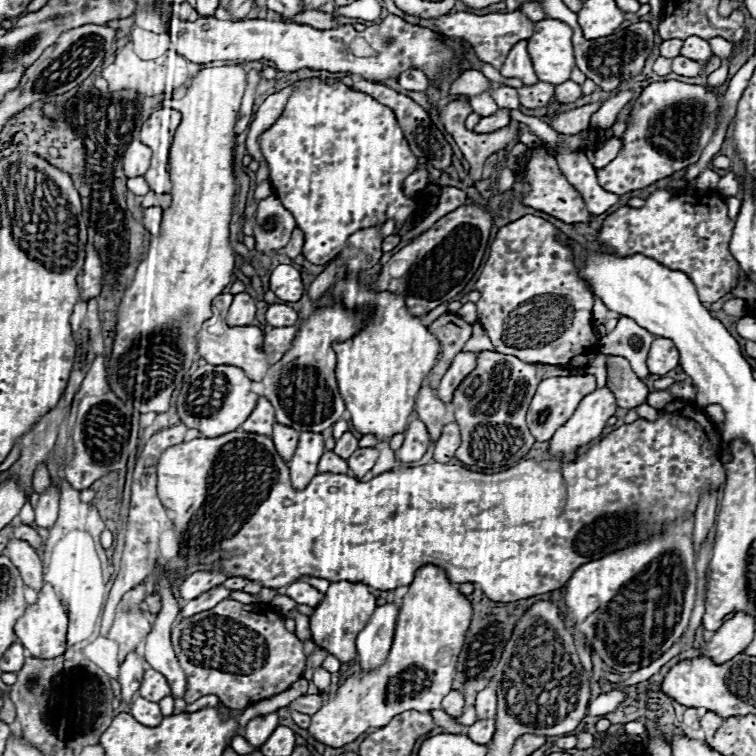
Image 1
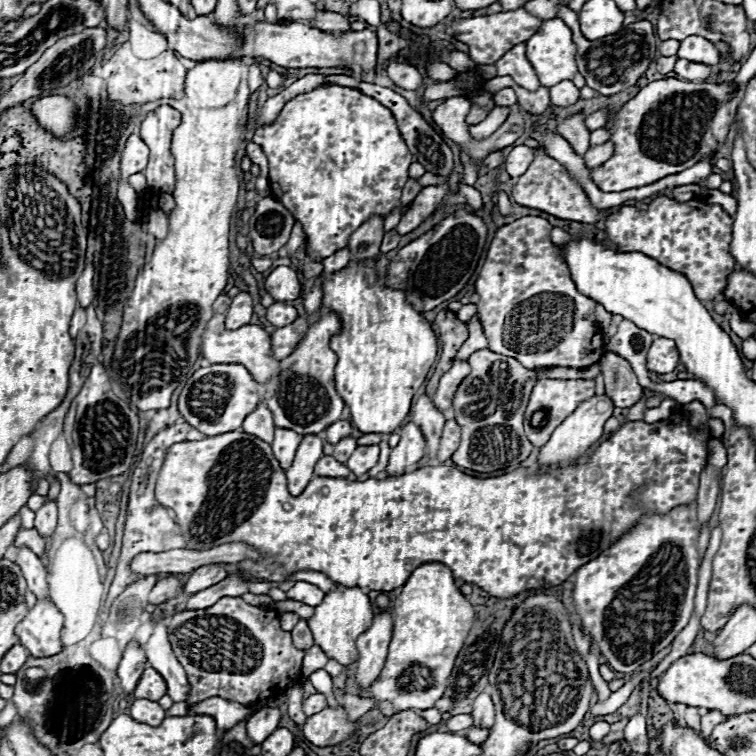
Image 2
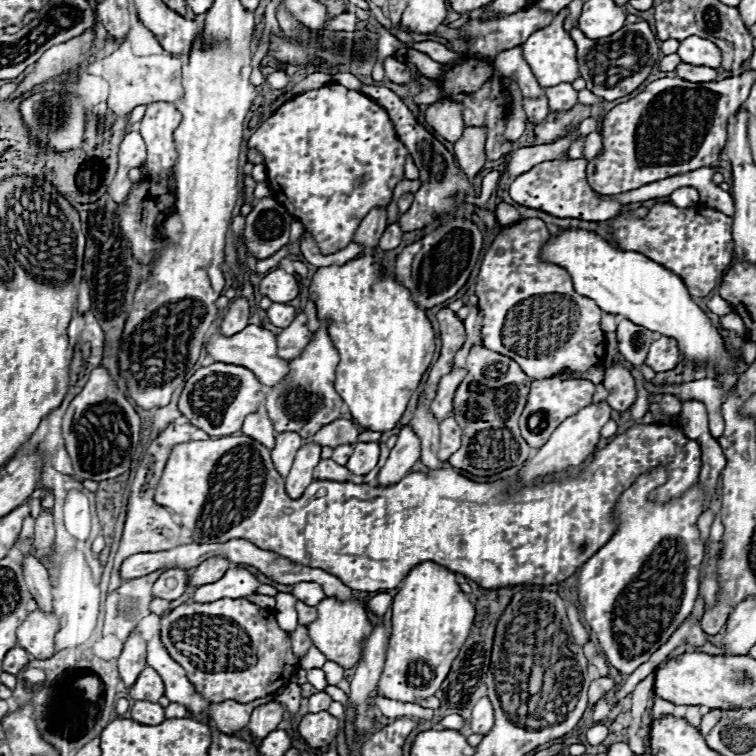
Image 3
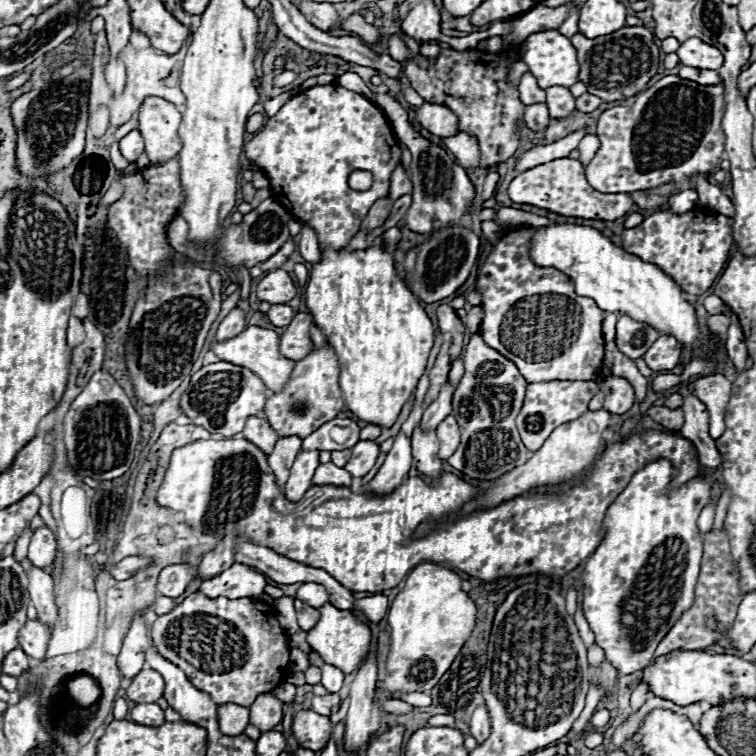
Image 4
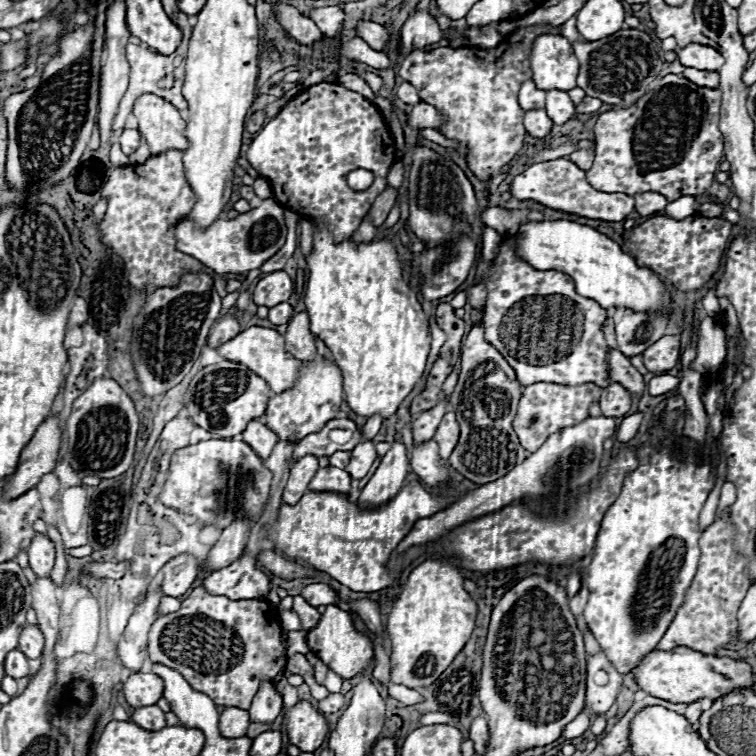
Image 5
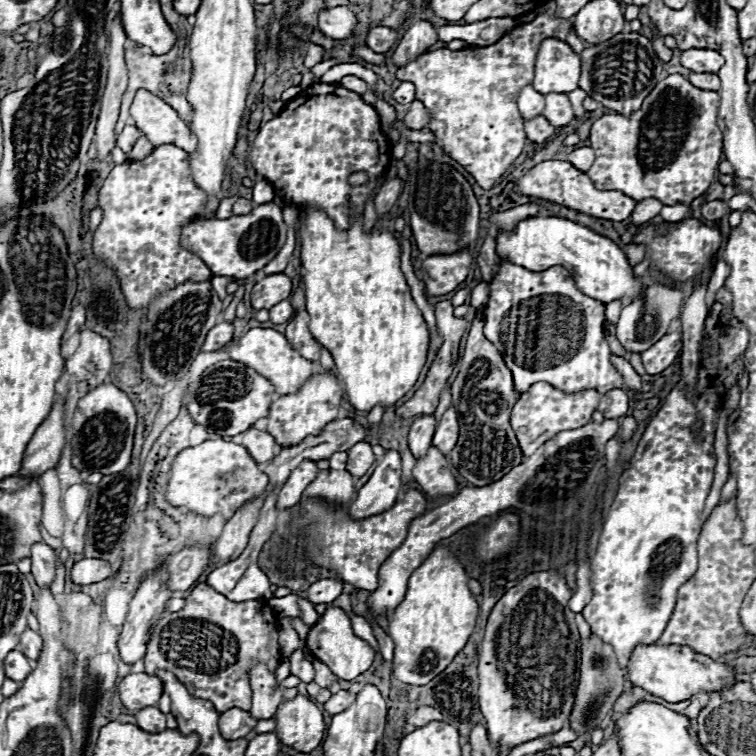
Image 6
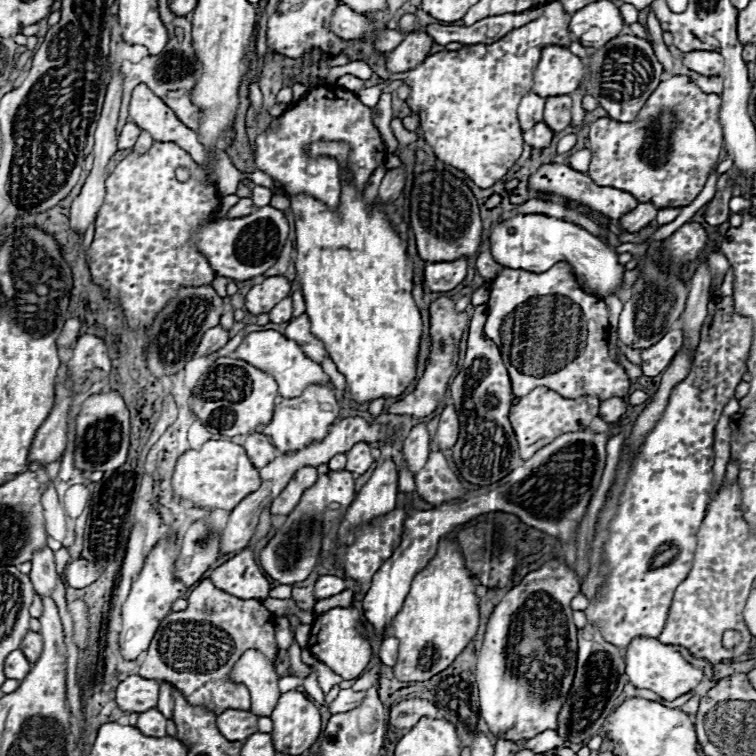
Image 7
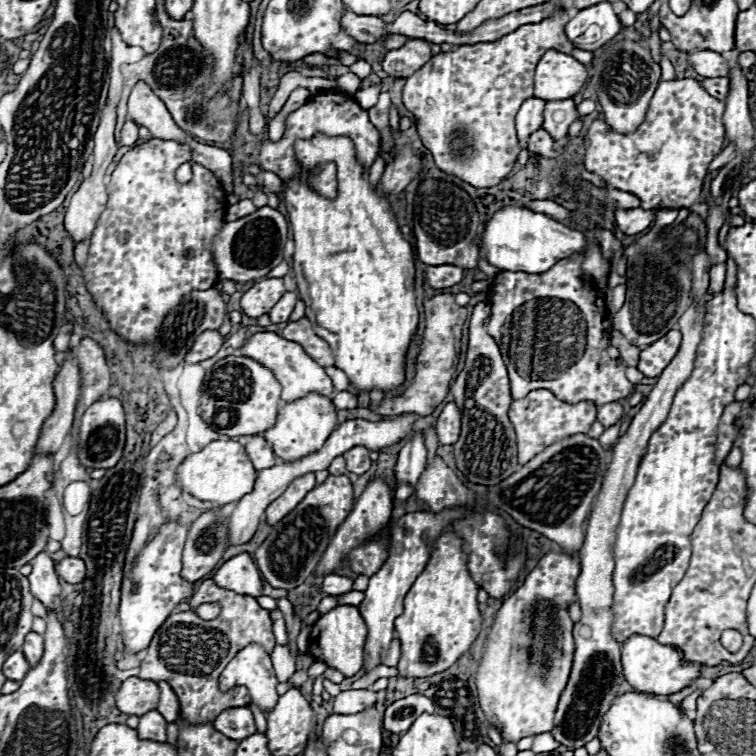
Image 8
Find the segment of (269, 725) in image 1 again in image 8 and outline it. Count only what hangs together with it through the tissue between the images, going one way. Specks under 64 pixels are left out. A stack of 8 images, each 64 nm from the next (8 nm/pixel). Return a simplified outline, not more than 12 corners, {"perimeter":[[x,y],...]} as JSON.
{"perimeter":[[248,644],[218,680],[220,692],[246,686],[262,712],[276,706],[270,654]]}

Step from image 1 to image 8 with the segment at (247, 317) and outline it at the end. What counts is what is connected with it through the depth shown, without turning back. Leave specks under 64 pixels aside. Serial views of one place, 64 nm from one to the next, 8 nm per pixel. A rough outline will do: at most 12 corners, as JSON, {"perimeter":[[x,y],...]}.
{"perimeter":[[216,330],[202,332],[184,356],[184,364],[212,358],[224,344]]}

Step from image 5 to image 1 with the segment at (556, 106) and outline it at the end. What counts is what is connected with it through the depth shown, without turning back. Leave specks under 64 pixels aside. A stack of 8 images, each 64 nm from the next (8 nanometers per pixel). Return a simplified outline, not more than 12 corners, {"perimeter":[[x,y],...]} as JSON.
{"perimeter":[[566,80],[554,88],[560,104],[576,102],[582,96],[580,86]]}

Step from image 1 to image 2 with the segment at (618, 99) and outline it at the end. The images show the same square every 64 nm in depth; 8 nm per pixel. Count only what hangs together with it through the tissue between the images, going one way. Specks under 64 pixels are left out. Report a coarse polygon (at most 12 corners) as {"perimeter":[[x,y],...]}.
{"perimeter":[[604,110],[592,112],[586,118],[586,128],[598,130],[604,128],[608,116],[604,116]]}

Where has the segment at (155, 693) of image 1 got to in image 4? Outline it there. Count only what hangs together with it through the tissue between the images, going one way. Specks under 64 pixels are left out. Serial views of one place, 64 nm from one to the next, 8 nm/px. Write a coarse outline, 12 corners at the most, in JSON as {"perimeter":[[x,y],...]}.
{"perimeter":[[142,670],[126,688],[134,704],[156,702],[164,680],[154,670]]}

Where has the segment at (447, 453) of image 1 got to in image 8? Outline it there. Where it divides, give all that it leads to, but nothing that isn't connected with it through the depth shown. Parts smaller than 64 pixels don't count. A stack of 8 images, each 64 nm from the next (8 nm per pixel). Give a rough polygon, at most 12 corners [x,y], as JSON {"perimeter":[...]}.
{"perimeter":[[448,402],[436,424],[440,444],[460,434],[460,410]]}

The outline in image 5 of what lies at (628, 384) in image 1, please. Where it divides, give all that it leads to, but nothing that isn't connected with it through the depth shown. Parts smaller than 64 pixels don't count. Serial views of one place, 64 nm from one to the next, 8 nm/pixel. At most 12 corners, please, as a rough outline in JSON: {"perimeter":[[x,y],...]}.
{"perimeter":[[612,384],[602,390],[600,410],[620,418],[630,410],[630,392]]}

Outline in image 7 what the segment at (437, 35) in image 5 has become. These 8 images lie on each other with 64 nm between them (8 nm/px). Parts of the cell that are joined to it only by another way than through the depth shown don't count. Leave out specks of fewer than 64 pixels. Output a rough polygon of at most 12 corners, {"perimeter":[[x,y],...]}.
{"perimeter":[[406,34],[388,52],[386,68],[394,74],[414,70],[428,58],[432,38]]}

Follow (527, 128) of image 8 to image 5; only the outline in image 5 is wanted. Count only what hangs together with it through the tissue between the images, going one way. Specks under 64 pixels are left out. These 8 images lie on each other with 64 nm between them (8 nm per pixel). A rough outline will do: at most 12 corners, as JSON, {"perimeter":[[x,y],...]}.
{"perimeter":[[526,80],[518,94],[522,110],[544,108],[544,90]]}

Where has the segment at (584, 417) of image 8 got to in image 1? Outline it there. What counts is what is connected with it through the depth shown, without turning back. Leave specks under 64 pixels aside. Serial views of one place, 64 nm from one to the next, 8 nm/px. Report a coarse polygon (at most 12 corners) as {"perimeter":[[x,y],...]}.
{"perimeter":[[558,376],[538,384],[526,424],[536,442],[574,414],[596,390],[594,376]]}

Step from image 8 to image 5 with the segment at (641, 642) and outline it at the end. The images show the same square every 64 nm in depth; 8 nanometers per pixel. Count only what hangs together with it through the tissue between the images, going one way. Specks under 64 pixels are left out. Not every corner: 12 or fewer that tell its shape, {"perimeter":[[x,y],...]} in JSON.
{"perimeter":[[692,648],[652,650],[632,670],[662,700],[752,688],[746,662]]}

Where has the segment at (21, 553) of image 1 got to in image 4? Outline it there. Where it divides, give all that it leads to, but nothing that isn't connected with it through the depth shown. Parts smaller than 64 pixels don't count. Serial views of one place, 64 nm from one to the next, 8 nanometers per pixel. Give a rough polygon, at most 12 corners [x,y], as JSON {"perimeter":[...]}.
{"perimeter":[[32,566],[28,592],[40,622],[50,630],[56,624],[54,582]]}

